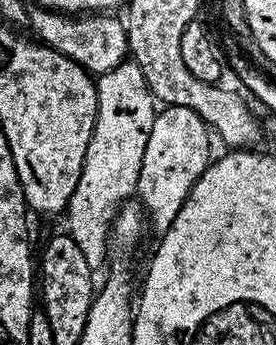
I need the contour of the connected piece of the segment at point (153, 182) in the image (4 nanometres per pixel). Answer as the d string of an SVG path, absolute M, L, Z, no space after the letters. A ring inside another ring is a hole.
M167 106L156 115L149 142L145 142L145 158L141 158L141 174L135 187L141 207L149 217L150 231L152 228L155 234L162 234L169 230L197 178L201 178L213 159L211 140L207 123L185 106Z

